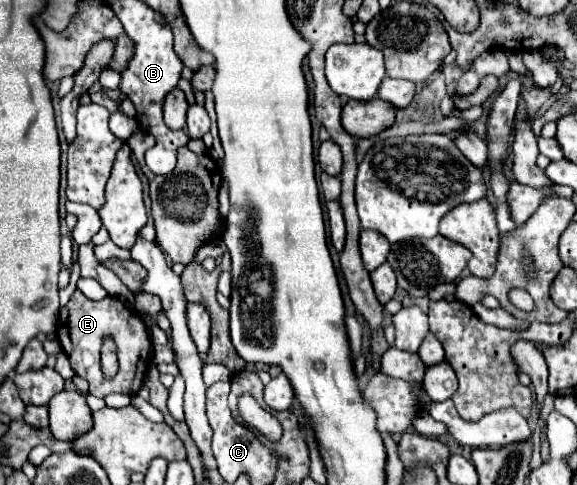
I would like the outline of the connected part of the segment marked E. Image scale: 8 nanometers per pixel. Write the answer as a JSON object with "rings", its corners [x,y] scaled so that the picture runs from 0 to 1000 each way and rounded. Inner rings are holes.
{"rings":[[[130,600],[113,629],[113,662],[102,662],[99,670],[99,703],[106,707],[106,720],[116,728],[127,765],[154,786],[154,810],[165,819],[182,819],[189,810],[217,810],[234,814],[241,798],[251,786],[255,753],[262,740],[262,703],[255,691],[255,670],[244,662],[244,654],[220,629],[210,629],[196,612],[182,612],[175,621],[151,616],[140,600]],[[182,695],[199,699],[203,728],[206,728],[206,769],[196,781],[185,781],[175,769],[172,748],[172,720]]]}

